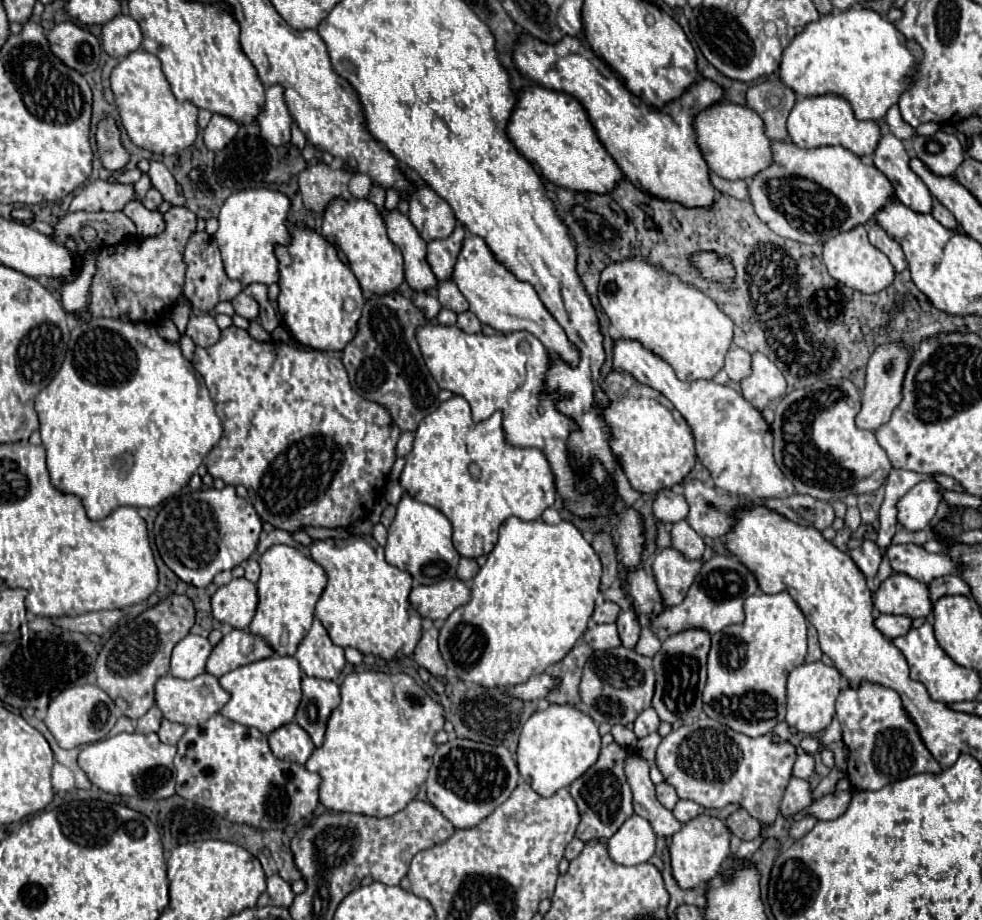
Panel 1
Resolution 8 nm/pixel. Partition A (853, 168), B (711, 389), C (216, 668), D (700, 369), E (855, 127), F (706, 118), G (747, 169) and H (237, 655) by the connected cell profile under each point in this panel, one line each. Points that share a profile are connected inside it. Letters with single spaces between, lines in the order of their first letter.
A
B
C H
D
E
F G

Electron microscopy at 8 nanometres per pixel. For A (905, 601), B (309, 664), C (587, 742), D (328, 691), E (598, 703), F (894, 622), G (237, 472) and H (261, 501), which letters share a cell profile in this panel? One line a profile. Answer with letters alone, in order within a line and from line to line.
A
B
C
D
E
F
G H

